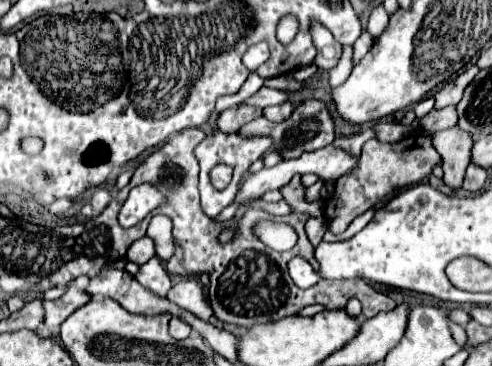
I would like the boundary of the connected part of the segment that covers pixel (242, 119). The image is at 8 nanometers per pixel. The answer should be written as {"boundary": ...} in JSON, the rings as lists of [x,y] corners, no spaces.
{"boundary":[[[238,104],[234,108],[228,108],[224,110],[220,116],[218,116],[218,126],[222,132],[234,132],[238,130],[240,126],[248,124],[250,120],[262,116],[262,108],[256,108],[256,106],[248,106],[248,104]]]}

